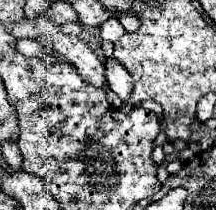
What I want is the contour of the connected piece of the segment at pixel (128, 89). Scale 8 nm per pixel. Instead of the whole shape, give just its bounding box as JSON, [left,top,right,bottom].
[105,60,133,102]

